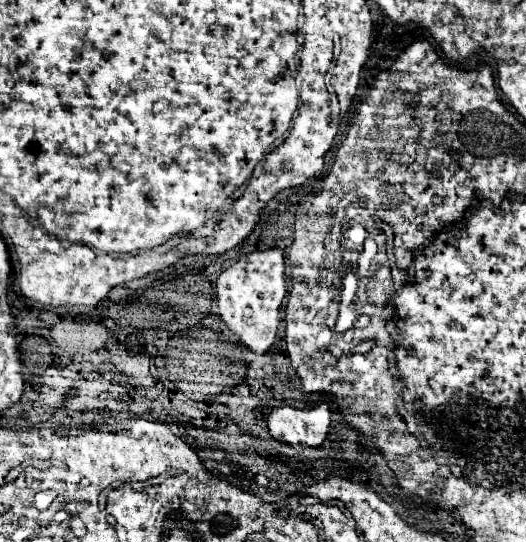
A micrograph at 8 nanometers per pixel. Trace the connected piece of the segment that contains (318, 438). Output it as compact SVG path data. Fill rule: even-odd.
M328 404L312 410L296 410L292 406L274 408L268 418L270 436L290 446L318 448L324 444L330 424Z

